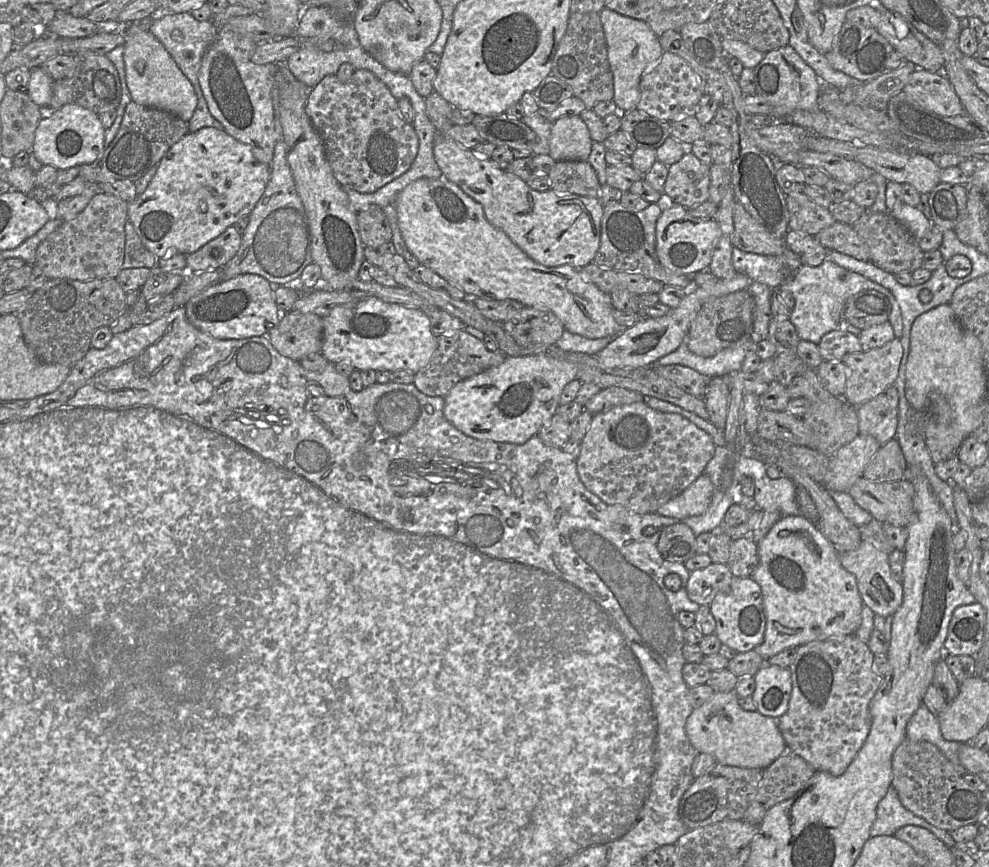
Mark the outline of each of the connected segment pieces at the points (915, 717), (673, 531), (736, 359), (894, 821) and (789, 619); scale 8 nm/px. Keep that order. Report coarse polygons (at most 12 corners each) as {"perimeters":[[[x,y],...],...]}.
{"perimeters":[[[923,702],[909,719],[906,738],[937,746],[963,777],[962,743],[946,740]],[[681,521],[661,530],[657,548],[668,561],[696,554],[696,536]],[[751,338],[712,357],[694,354],[684,341],[656,366],[682,365],[709,378],[739,372]],[[890,786],[877,805],[870,837],[894,836],[908,825],[927,829],[949,849],[950,832],[907,810]],[[816,523],[757,543],[765,660],[855,634],[855,576]]]}

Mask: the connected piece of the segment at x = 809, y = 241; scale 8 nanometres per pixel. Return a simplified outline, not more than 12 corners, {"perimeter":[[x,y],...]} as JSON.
{"perimeter":[[789,229],[786,246],[803,265],[819,266],[828,250],[812,235]]}

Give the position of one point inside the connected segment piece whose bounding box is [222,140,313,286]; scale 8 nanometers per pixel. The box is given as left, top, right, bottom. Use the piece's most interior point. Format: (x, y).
(276, 245)

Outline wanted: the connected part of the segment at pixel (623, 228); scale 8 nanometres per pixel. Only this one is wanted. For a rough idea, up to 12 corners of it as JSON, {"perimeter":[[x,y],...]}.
{"perimeter":[[670,201],[633,210],[604,205],[592,263],[666,286],[691,289],[692,276],[661,265],[656,222]]}

